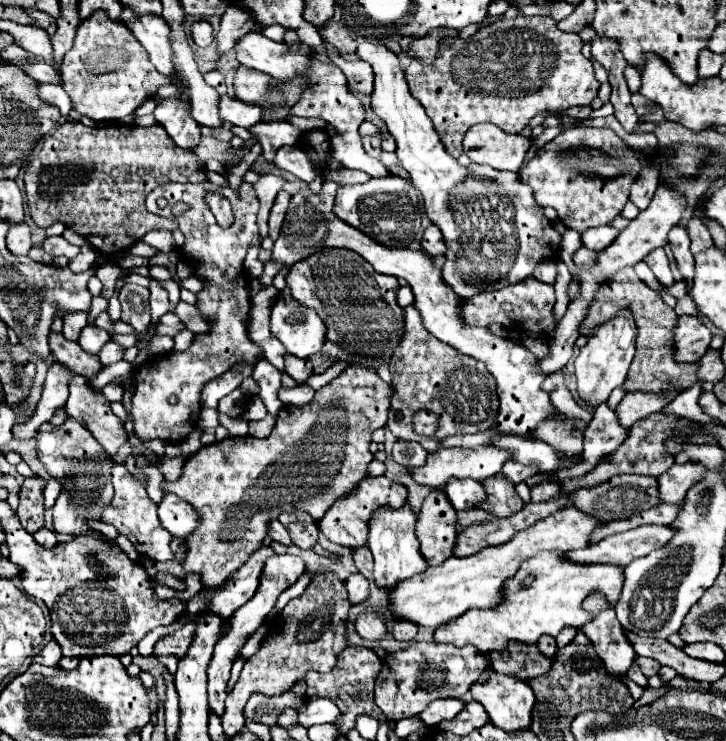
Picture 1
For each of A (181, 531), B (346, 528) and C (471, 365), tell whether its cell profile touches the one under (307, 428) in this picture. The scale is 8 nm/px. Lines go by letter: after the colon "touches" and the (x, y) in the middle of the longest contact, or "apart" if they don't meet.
A: touches (192, 507)
B: touches (341, 497)
C: touches (390, 402)

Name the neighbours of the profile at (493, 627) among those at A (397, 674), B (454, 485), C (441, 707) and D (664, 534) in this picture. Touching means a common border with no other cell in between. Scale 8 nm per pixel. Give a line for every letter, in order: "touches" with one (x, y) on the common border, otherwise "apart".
A: touches (460, 647)
B: apart
C: apart
D: touches (591, 563)

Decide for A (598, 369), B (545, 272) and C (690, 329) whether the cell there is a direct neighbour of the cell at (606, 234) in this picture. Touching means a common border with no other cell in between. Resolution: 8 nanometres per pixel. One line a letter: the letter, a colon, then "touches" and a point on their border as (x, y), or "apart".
A: apart
B: apart
C: apart

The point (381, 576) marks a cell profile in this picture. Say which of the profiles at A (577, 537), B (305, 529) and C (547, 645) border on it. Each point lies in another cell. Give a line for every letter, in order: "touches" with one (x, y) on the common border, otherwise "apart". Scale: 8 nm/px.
A: touches (408, 578)
B: apart
C: apart

